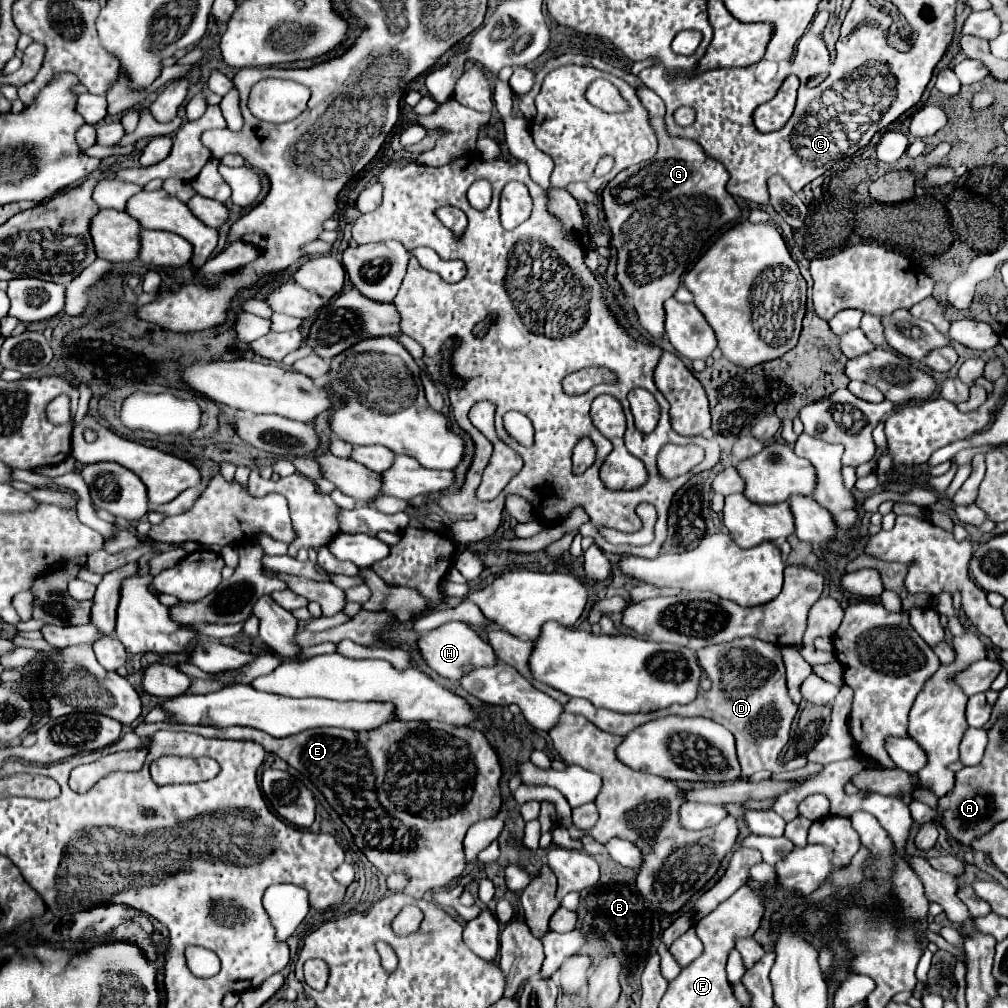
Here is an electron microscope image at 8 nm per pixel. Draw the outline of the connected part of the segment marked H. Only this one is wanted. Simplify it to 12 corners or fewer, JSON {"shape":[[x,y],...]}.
{"shape":[[448,622],[420,636],[426,664],[460,680],[492,666],[494,650],[468,624]]}

